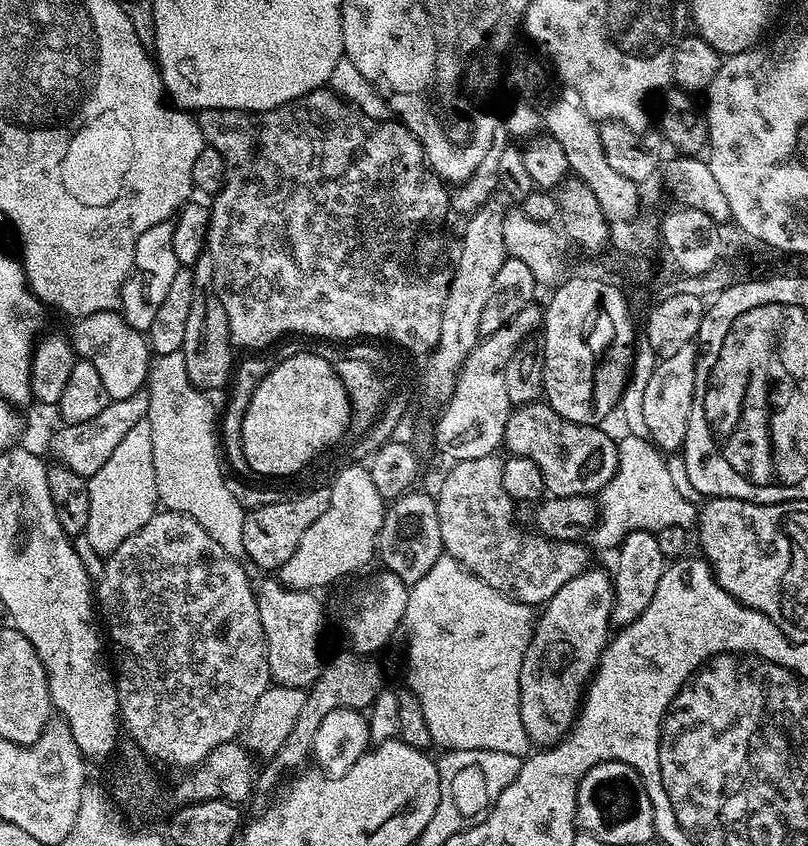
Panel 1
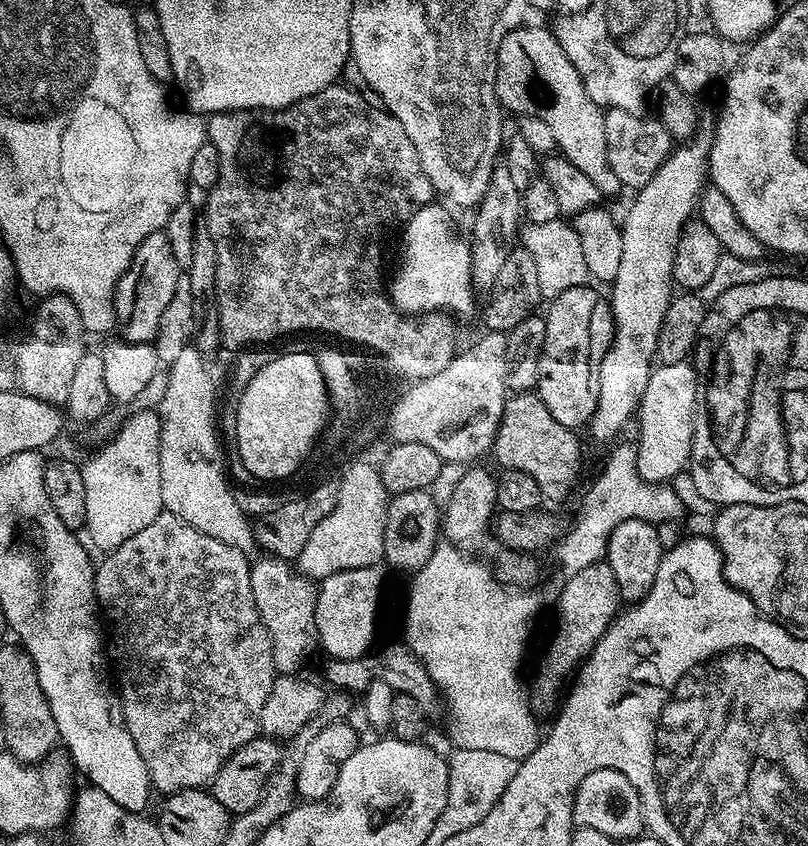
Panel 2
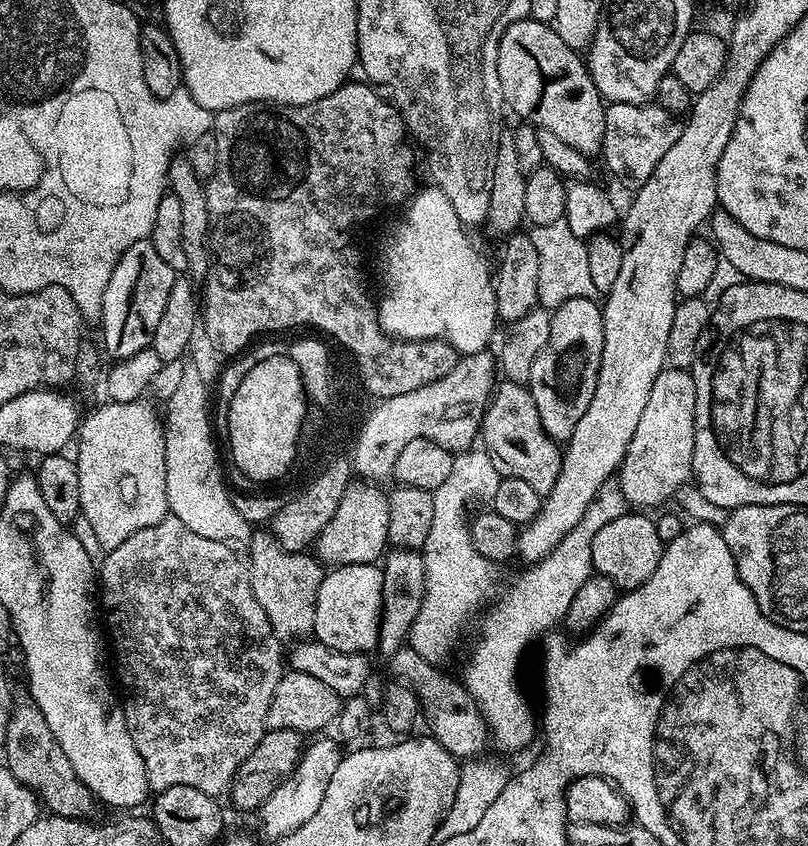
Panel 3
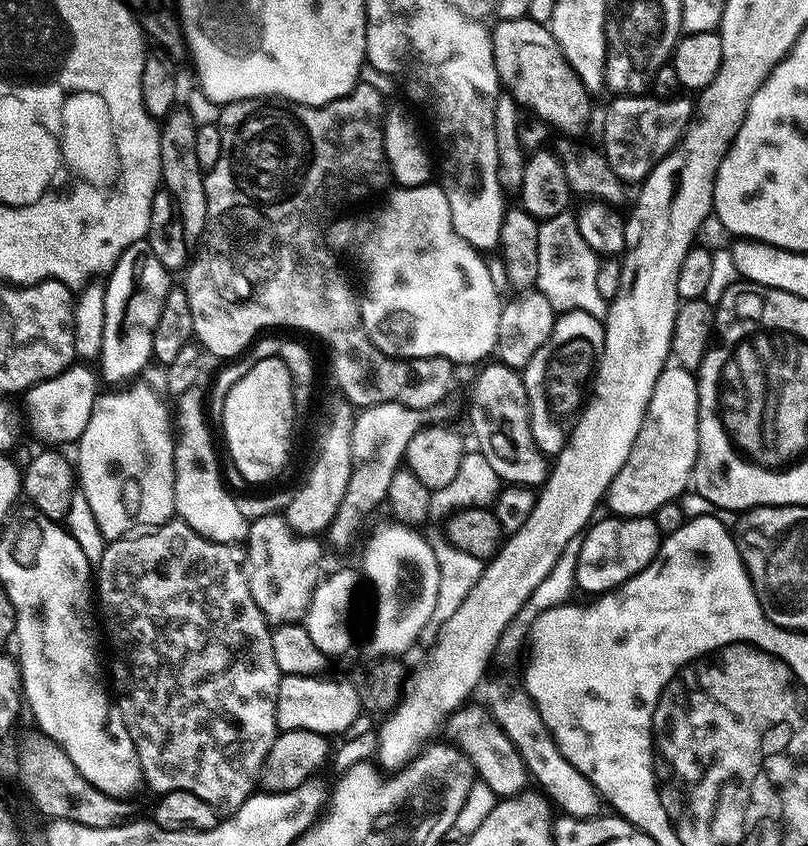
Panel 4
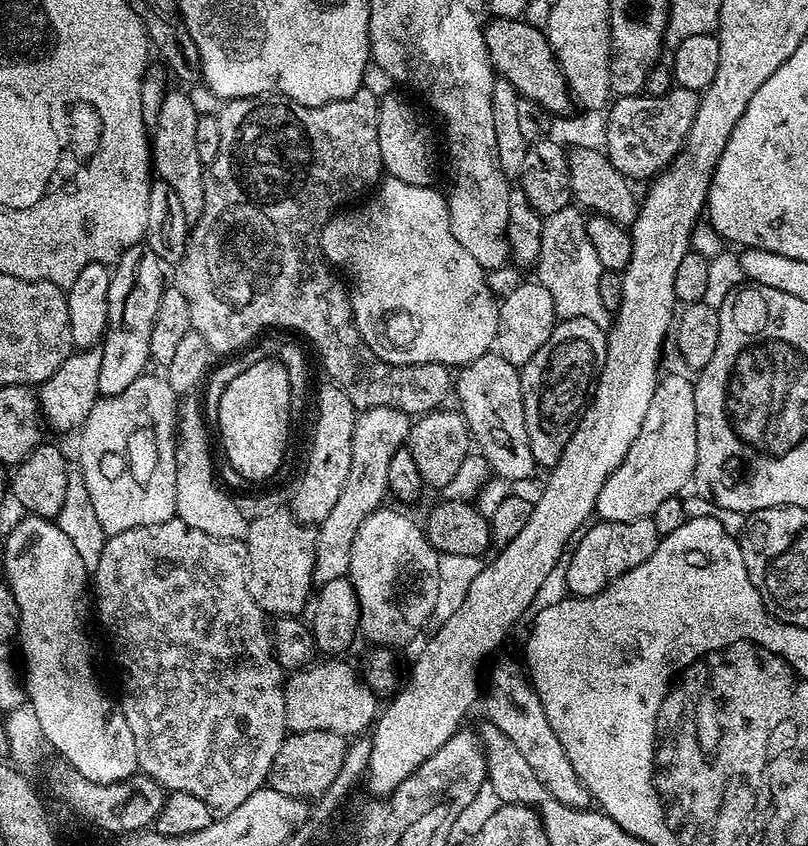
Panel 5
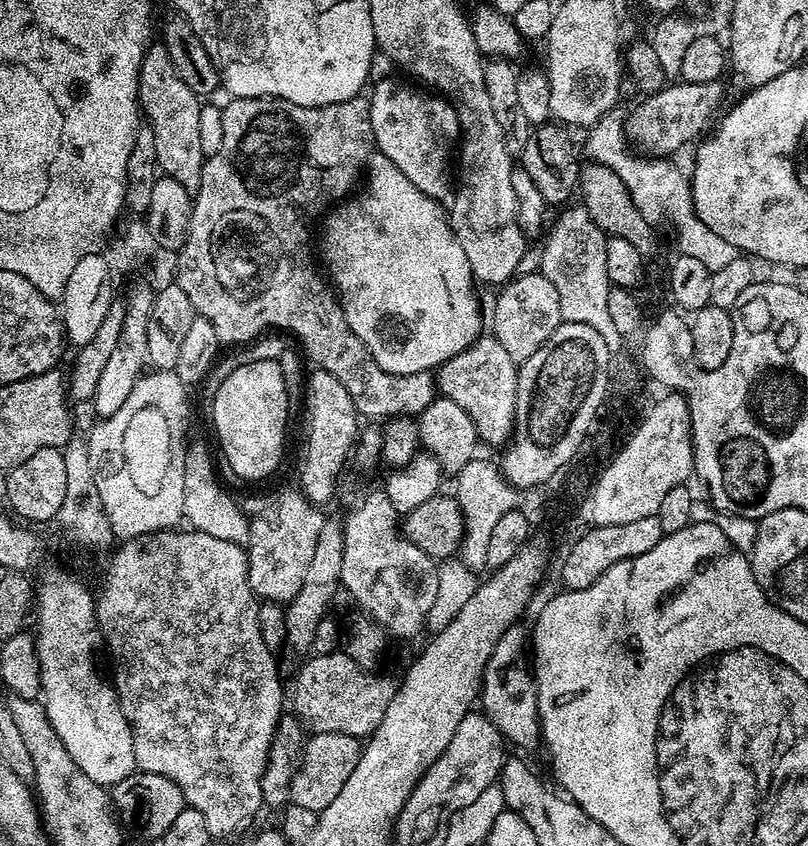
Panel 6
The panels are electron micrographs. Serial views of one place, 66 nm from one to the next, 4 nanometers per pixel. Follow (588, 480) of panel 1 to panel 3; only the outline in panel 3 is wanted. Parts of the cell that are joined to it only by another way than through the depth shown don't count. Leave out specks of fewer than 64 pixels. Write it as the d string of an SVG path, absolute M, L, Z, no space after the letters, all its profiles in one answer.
M512 380L497 383L480 424L479 439L484 452L490 454L490 462L494 462L501 478L522 478L522 482L529 484L533 490L538 490L542 498L550 490L554 490L554 482L558 482L558 474L564 461L562 448L546 434L542 418L538 414L538 406L534 406L534 398L525 385L516 384Z

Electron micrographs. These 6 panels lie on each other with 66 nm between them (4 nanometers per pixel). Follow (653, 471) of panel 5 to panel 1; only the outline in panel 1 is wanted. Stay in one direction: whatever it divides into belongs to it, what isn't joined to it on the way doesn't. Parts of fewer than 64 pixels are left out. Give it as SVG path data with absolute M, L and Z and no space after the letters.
M692 344L682 346L678 354L670 354L670 358L660 360L646 383L642 394L643 417L649 431L648 439L664 454L676 454L684 447L686 426L692 409L694 398L694 378L696 377L697 349Z

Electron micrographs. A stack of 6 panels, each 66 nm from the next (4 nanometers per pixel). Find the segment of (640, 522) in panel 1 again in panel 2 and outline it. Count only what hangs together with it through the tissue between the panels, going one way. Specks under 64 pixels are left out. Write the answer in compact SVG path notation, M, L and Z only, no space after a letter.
M631 443L619 444L609 454L604 469L596 476L596 481L585 490L576 521L573 524L571 521L563 538L555 545L554 553L560 559L560 568L564 574L601 563L605 559L608 539L614 526L622 526L622 522L641 520L657 525L667 520L679 521L685 515L682 498L678 498L667 483L649 484L638 474L635 447Z

